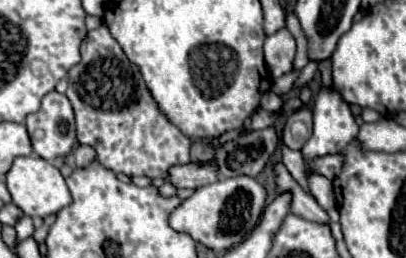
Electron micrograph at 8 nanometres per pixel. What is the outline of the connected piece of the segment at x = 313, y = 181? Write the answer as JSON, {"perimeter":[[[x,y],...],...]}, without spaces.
{"perimeter":[[[309,171],[309,191],[311,191],[311,195],[315,197],[315,201],[317,201],[325,211],[337,207],[331,179],[327,179],[327,177],[323,177],[323,175],[315,173],[315,171]]]}

